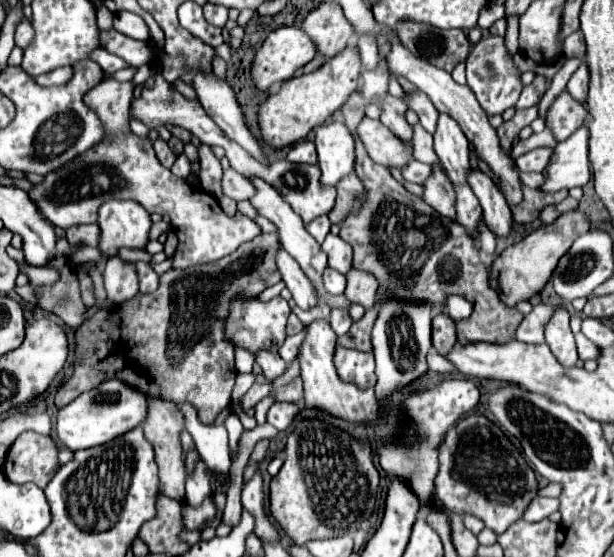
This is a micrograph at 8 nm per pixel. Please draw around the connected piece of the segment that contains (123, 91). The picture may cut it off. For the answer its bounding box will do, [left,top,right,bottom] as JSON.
[30,78,260,268]

